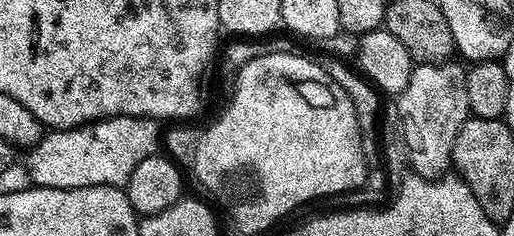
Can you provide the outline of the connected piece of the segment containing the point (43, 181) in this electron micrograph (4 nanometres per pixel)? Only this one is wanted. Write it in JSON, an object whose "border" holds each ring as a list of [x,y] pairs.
{"border":[[[121,116],[67,131],[52,130],[26,154],[30,184],[41,188],[124,188],[139,162],[158,152],[161,145],[159,127],[153,119]]]}

